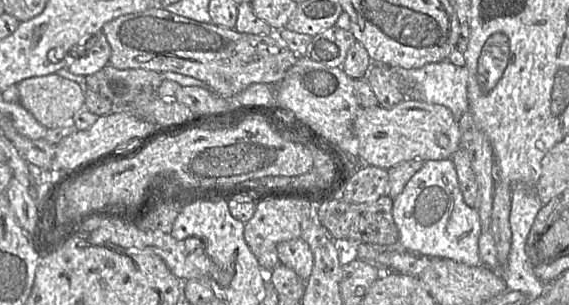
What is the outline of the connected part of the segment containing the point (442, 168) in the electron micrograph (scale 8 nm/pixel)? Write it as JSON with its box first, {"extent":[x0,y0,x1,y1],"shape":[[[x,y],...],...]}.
{"extent":[392,158,481,266],"shape":[[[451,158],[425,161],[407,182],[403,191],[393,199],[392,215],[399,231],[399,246],[409,252],[429,257],[447,258],[468,266],[481,264],[479,237],[481,220],[476,209],[469,207],[463,198],[458,176]]]}

